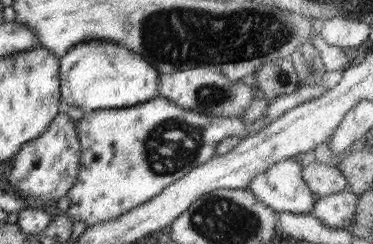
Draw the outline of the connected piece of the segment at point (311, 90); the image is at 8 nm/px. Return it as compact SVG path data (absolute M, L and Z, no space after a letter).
M322 84L298 86L292 93L269 101L267 114L251 125L245 125L239 117L213 117L183 109L161 96L133 107L85 112L77 121L81 160L77 180L66 195L71 203L66 212L73 223L85 221L87 228L116 220L137 205L147 203L197 166L207 163L217 155L217 144L222 139L255 134L293 107L319 99L326 90Z

